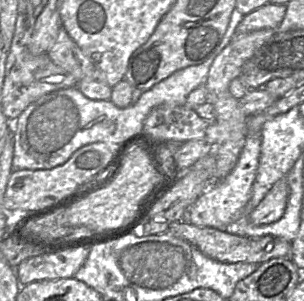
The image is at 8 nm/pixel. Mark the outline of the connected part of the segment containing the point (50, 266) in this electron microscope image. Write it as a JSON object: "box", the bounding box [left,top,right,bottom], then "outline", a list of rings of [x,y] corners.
{"box":[18,247,90,285],"outline":[[[78,247],[57,253],[40,253],[18,265],[18,280],[28,285],[35,281],[73,278],[87,260],[90,250]]]}

